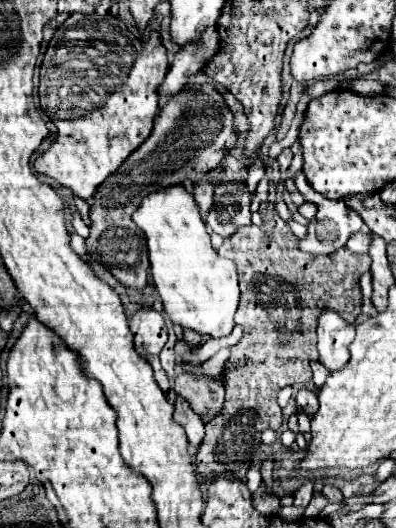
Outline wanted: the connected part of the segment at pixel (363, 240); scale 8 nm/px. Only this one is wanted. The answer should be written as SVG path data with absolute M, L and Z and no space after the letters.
M360 231L360 233L356 233L354 237L350 237L350 241L346 243L346 247L348 247L350 251L354 251L354 253L368 253L370 241L372 241L372 235L366 233L366 231L364 231L364 235L362 235L362 231Z

